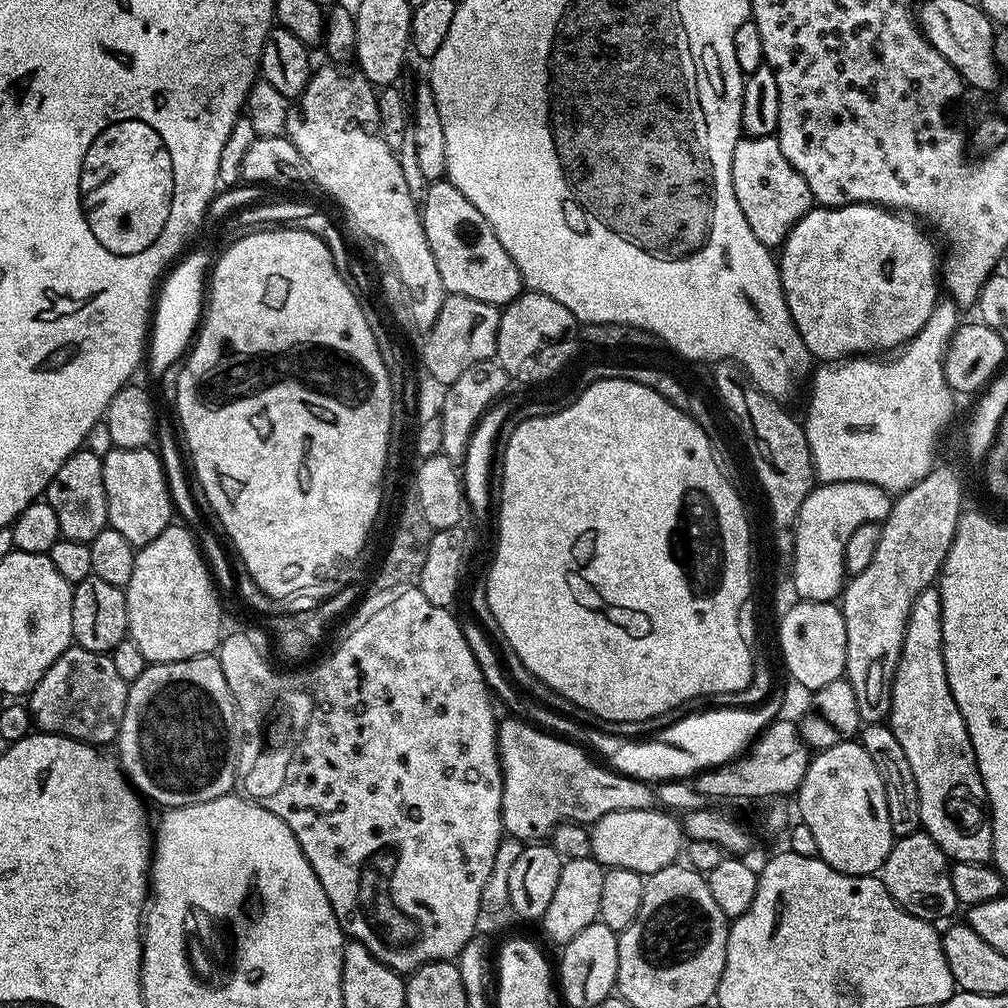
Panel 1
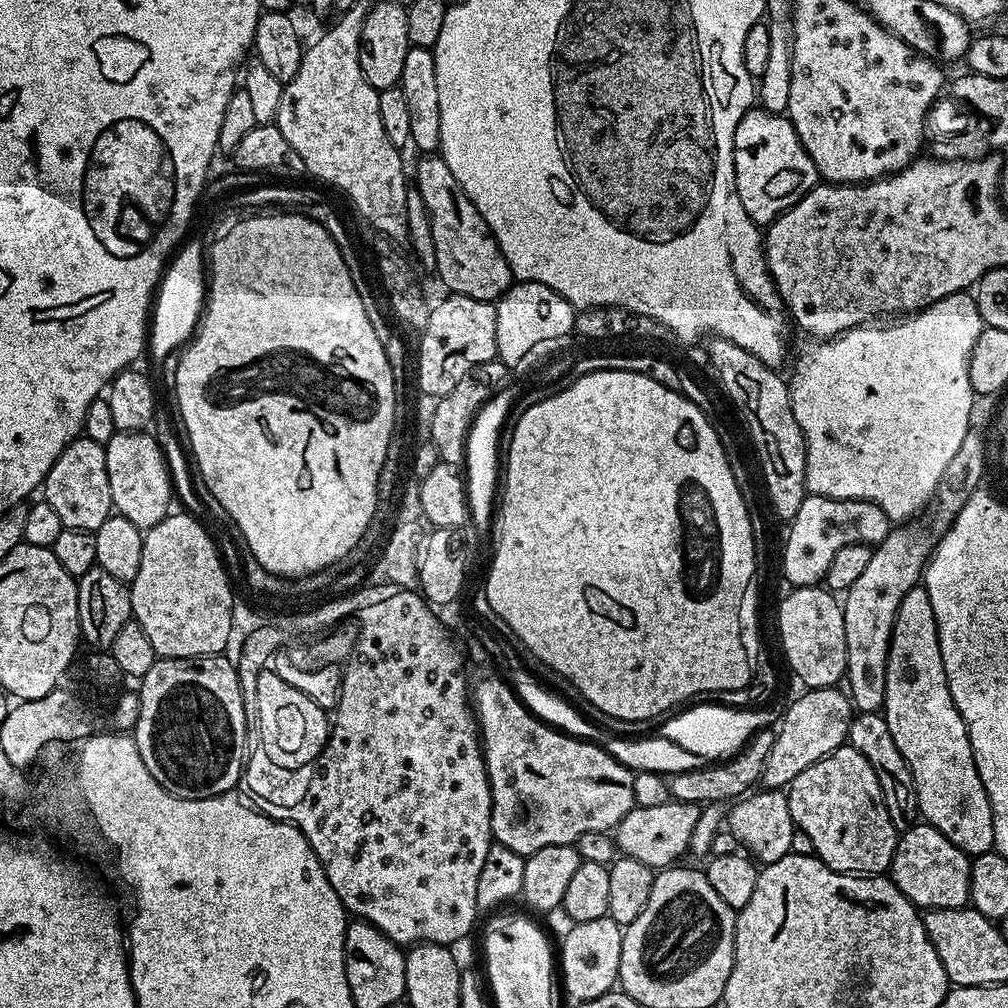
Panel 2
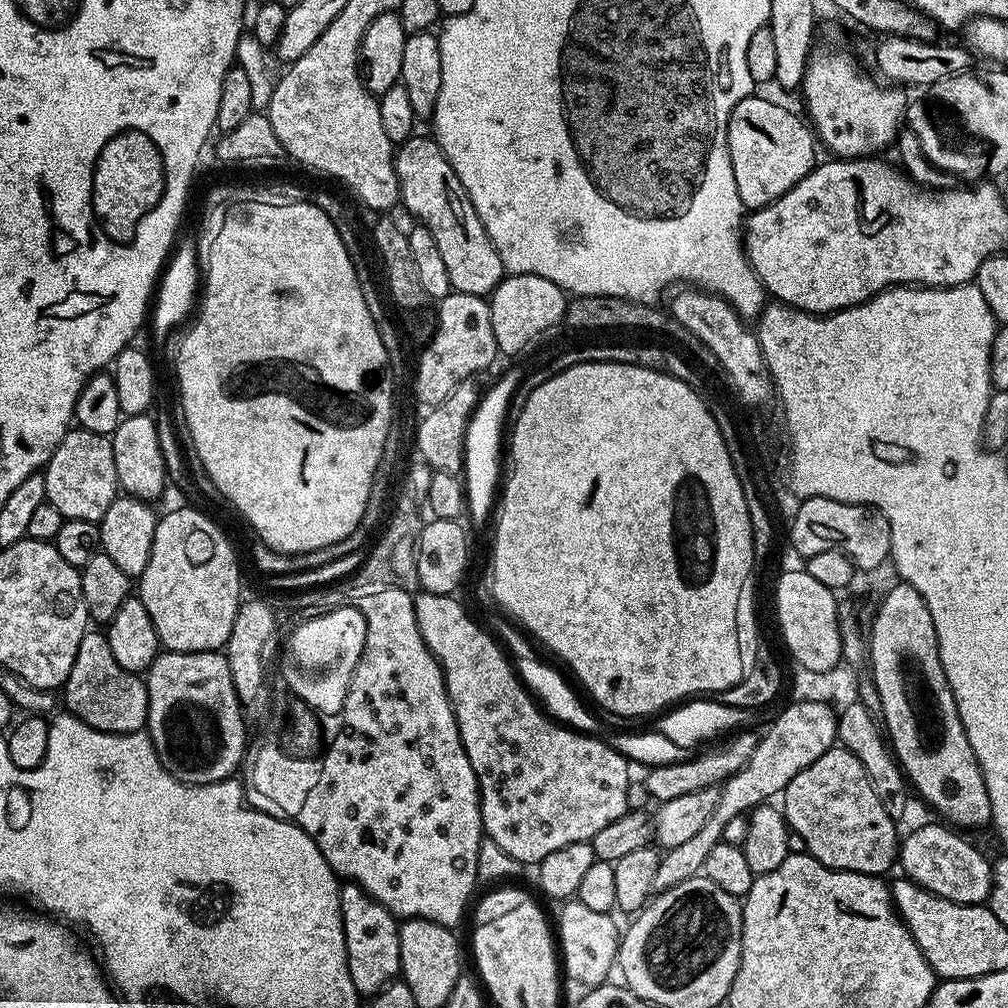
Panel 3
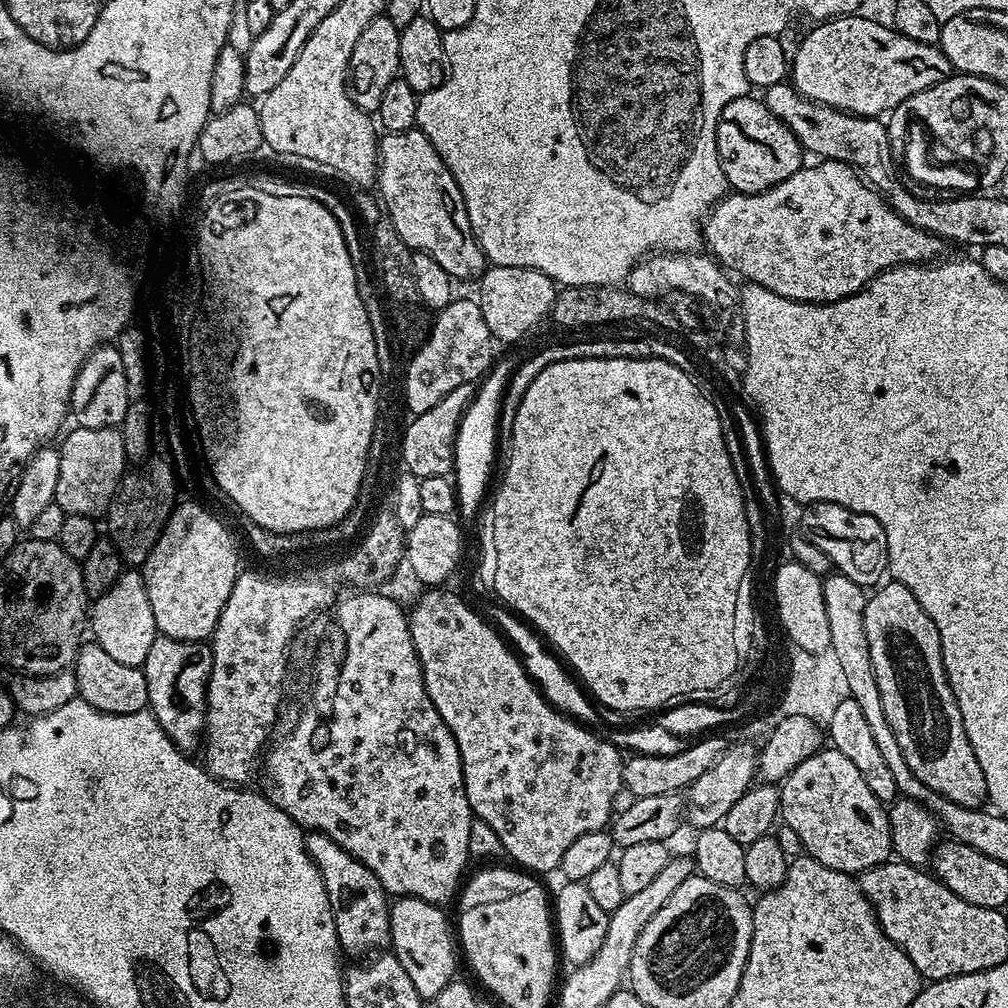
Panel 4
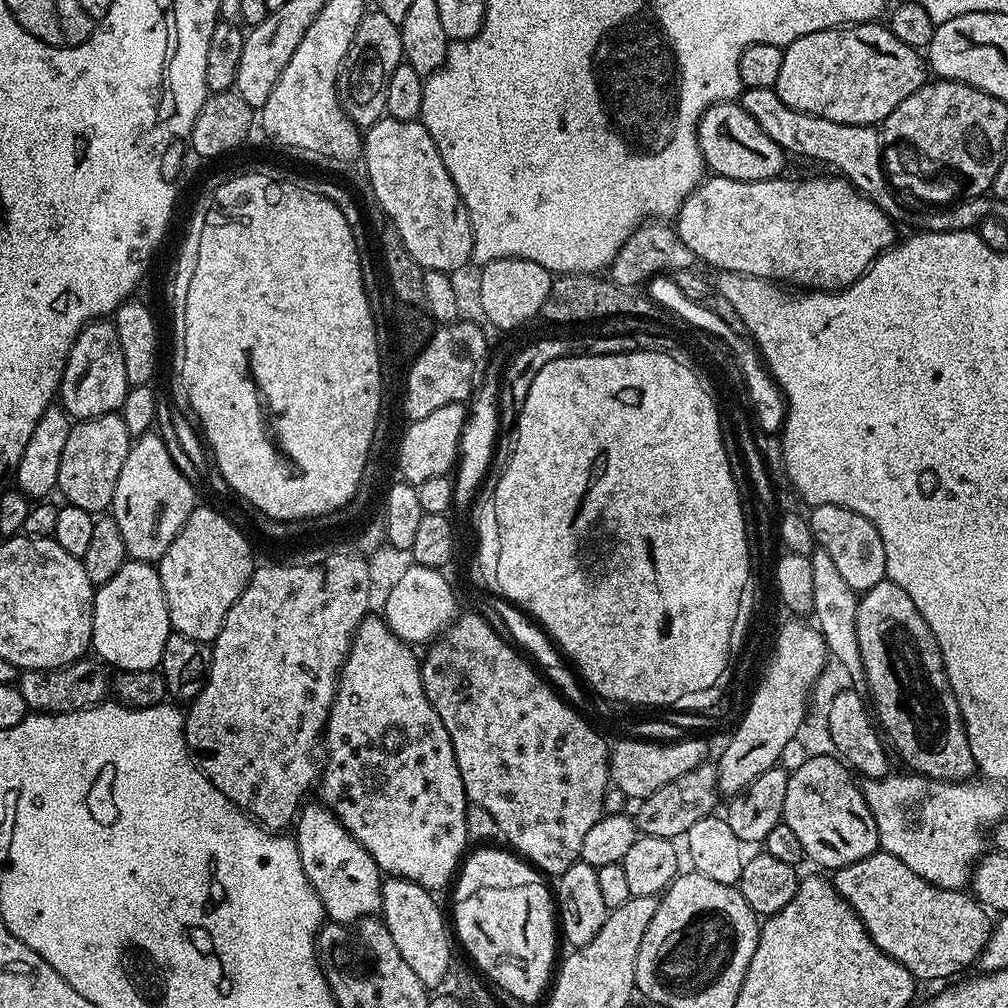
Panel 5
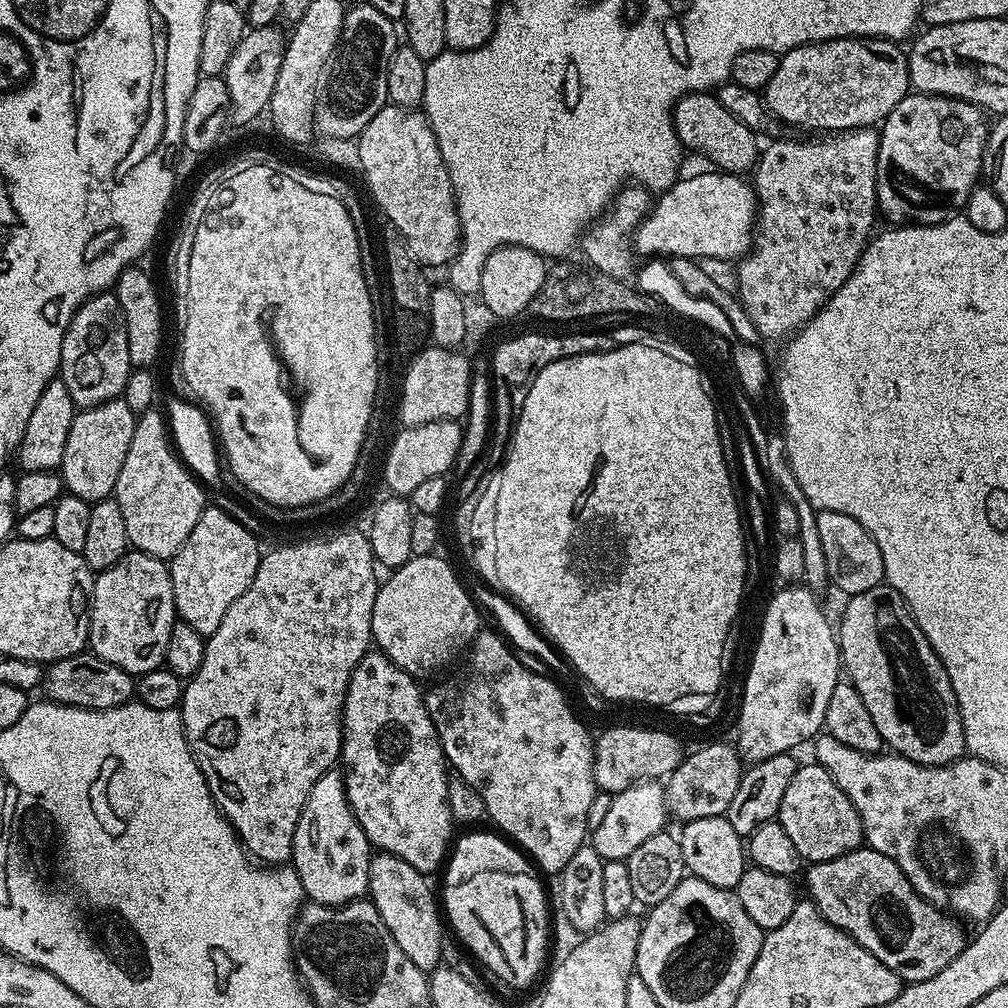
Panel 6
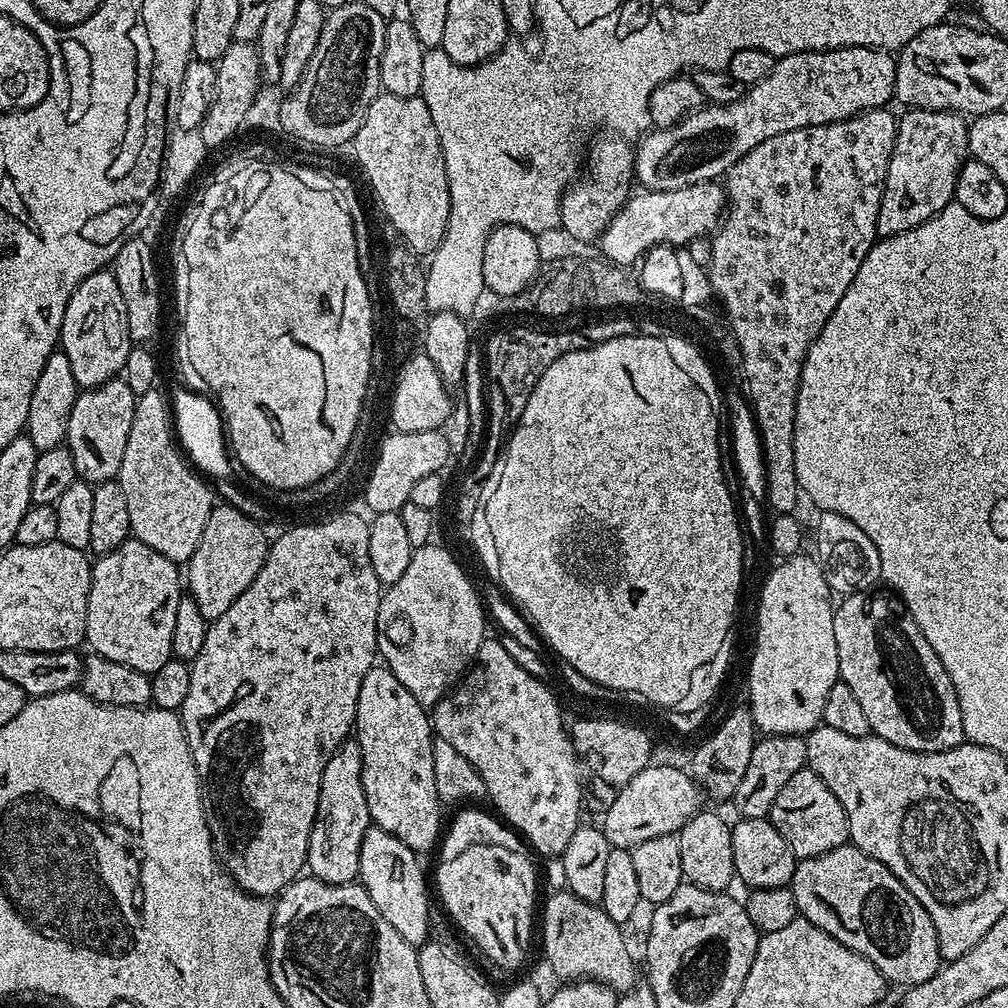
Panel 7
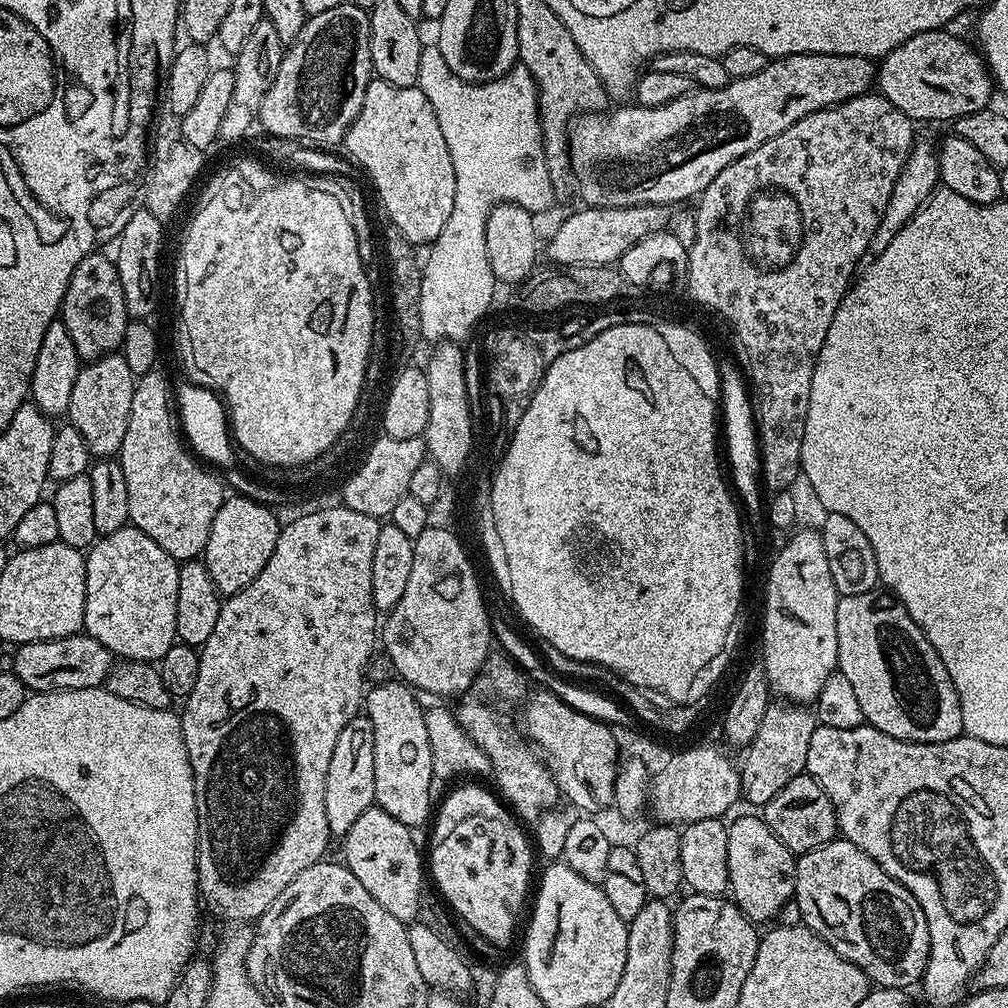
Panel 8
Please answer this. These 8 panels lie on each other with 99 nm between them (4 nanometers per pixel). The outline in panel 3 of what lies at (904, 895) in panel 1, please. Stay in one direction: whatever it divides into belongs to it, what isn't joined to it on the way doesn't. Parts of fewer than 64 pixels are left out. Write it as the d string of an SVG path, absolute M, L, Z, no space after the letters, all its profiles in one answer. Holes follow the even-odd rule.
M947 823L924 824L916 828L908 837L901 839L898 844L898 868L901 868L907 879L918 886L930 890L930 894L938 894L950 902L959 904L984 904L990 894L992 885L993 861L987 860L968 840L963 840L959 831L953 830Z

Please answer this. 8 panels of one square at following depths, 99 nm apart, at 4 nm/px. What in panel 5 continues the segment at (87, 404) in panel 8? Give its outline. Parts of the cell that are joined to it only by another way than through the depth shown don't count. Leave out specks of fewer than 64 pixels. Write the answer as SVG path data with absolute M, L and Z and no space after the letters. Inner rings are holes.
M115 412L73 423L66 446L62 449L62 462L58 462L56 486L59 495L64 495L63 503L73 504L78 506L78 510L93 514L111 509L114 486L118 486L122 462L126 462L126 454L132 449L133 443L134 438L126 430L126 422Z

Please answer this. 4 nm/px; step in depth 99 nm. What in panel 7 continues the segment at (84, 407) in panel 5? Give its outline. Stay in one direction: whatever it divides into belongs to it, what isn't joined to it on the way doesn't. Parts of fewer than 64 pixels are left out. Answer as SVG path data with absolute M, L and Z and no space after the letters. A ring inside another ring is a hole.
M108 270L90 274L77 286L74 294L70 294L60 327L58 348L70 358L70 370L74 373L77 389L97 388L108 380L117 379L124 371L133 346L130 322L126 322L126 302L122 302L122 290L118 290L115 275Z

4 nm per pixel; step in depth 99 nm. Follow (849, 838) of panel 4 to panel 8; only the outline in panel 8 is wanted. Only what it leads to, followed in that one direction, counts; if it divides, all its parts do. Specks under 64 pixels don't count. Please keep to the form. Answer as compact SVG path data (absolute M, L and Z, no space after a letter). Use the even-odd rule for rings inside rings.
M807 774L794 778L790 782L786 782L786 786L782 786L782 790L778 790L778 794L774 794L774 798L770 798L770 802L763 805L762 819L770 826L772 833L774 833L793 854L809 852L818 846L829 844L831 840L837 839L838 836L834 806L830 802L826 790L822 790L822 786L818 786L818 782L815 778Z

